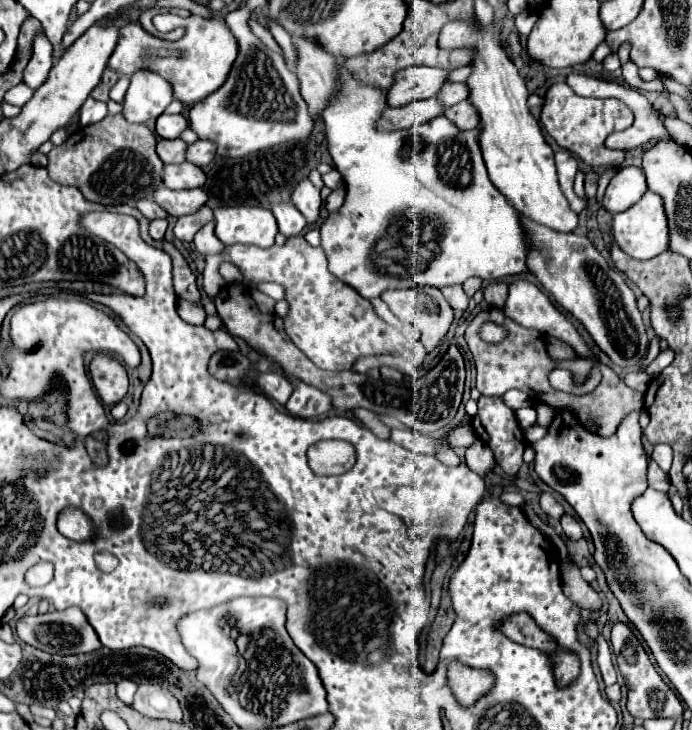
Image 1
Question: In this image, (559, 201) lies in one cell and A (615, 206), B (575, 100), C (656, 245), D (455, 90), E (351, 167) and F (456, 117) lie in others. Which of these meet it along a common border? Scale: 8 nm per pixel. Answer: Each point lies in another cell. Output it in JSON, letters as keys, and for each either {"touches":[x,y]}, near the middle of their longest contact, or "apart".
{"A":"apart","B":{"touches":[542,128]},"C":"apart","D":{"touches":[467,90]},"E":{"touches":[488,175]},"F":{"touches":[476,112]}}

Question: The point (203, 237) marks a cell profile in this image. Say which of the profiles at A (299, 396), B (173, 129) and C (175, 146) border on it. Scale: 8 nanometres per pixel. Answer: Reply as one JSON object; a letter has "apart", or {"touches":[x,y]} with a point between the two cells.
{"A":"apart","B":"apart","C":"apart"}

